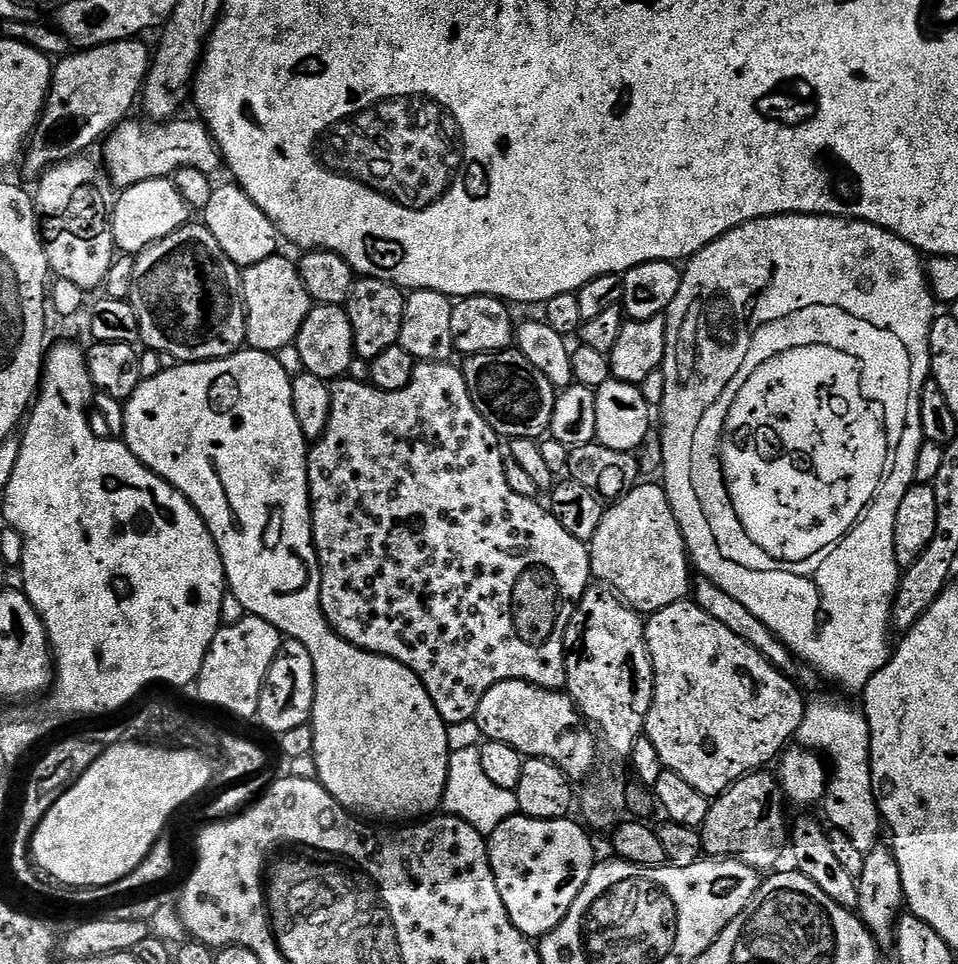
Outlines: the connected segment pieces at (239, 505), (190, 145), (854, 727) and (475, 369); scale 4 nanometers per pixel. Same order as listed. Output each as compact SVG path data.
M241 350L233 352L230 356L225 356L223 360L177 363L172 366L176 368L168 368L161 376L154 377L152 388L146 390L144 388L139 394L133 394L127 398L124 404L124 435L122 440L151 472L157 472L166 483L174 485L196 507L200 517L208 524L214 542L220 551L220 556L224 559L226 584L230 594L238 598L238 602L242 604L245 613L270 622L281 632L281 635L284 635L287 639L302 642L306 646L306 650L310 651L311 660L314 662L314 674L316 675L316 697L314 698L310 721L312 738L310 752L311 755L316 755L315 779L320 781L322 787L342 807L361 818L377 816L380 819L377 821L380 822L416 822L421 818L431 817L444 803L448 757L450 755L448 746L449 725L438 714L426 686L407 666L396 660L391 660L389 656L380 656L377 652L367 652L354 647L338 635L329 626L328 620L324 618L324 611L320 607L320 560L317 558L316 546L313 542L312 502L308 495L310 441L298 422L298 414L294 414L293 377L288 376L287 370L276 359L277 357L271 352Z
M179 120L157 125L157 129L124 122L107 137L108 145L104 148L104 156L108 159L106 168L121 189L147 180L171 177L182 168L197 168L216 186L229 179L230 169L207 127L203 123L195 124L192 120Z
M816 700L807 705L804 710L804 717L800 722L800 728L797 729L795 739L799 741L805 748L811 748L813 752L826 758L830 765L830 779L828 787L824 793L822 801L822 809L828 815L827 823L833 829L842 834L846 834L846 838L850 838L850 842L854 842L854 846L858 846L858 850L865 854L877 847L880 836L882 834L882 821L880 811L876 805L876 799L872 793L872 763L868 757L870 750L870 730L868 729L868 720L859 711L851 712L844 704L839 704L836 700Z
M505 350L489 352L485 356L476 354L469 360L472 361L469 362L468 368L466 367L466 375L468 386L472 390L474 406L478 406L478 414L482 414L486 422L490 422L492 429L501 438L539 441L551 429L558 390L552 385L550 378L546 378L546 374L538 370L538 366L531 364L530 358L526 358L518 350Z

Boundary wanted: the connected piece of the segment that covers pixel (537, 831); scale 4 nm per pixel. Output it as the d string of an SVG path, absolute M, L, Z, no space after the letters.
M517 814L506 818L506 822L502 822L502 826L498 826L498 830L487 837L488 857L498 894L502 894L502 906L506 906L510 922L523 936L539 938L551 932L570 910L586 878L590 878L590 870L597 863L598 855L592 849L589 829L583 823L580 824L575 824L572 818L539 820L533 816Z

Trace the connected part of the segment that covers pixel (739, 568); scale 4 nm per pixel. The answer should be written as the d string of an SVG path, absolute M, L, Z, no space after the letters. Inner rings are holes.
M763 216L763 217L762 217L762 218L758 218L758 219L757 219L757 220L745 220L745 221L744 221L744 222L743 222L743 223L740 223L740 224L738 224L738 225L735 225L735 226L732 226L732 227L729 227L729 228L728 228L728 229L727 229L727 230L724 230L724 231L728 231L728 232L724 232L724 233L722 233L722 234L721 234L721 236L720 236L720 237L718 237L718 238L717 238L717 240L712 240L712 241L710 241L710 242L709 242L709 244L708 244L708 245L706 245L706 246L705 246L705 248L704 248L704 249L702 249L702 250L701 250L701 252L696 252L696 253L694 253L694 252L695 252L695 251L693 251L693 252L692 252L692 253L691 253L691 256L692 256L692 255L693 255L693 256L692 256L692 261L690 261L690 262L689 262L689 264L688 264L688 265L686 265L686 266L685 266L685 265L683 265L683 268L682 268L682 275L681 275L681 277L680 277L680 289L679 289L679 290L678 290L678 294L677 294L677 295L676 295L676 297L675 297L675 298L674 298L674 302L670 302L670 306L669 306L669 307L668 307L668 311L667 311L667 313L666 313L666 319L667 319L667 322L668 322L668 325L667 325L667 326L666 326L666 354L665 354L665 355L664 355L664 362L663 362L663 365L662 365L662 371L663 371L663 372L664 372L664 374L665 374L665 380L666 380L666 392L665 392L665 400L664 400L664 402L663 402L663 405L662 405L662 412L664 412L664 480L663 480L663 479L662 479L662 487L663 487L663 489L664 489L664 491L665 491L665 492L667 492L667 493L668 493L668 501L670 501L670 502L671 502L671 503L672 503L672 513L674 513L674 514L675 514L675 515L676 515L676 521L677 521L677 522L679 522L679 523L680 523L680 533L681 533L681 534L683 534L683 536L684 536L684 545L686 545L686 546L687 546L687 547L688 547L688 555L689 555L689 557L690 557L690 560L691 560L691 563L692 563L692 564L693 564L693 565L694 565L694 568L695 568L695 571L696 571L696 568L697 568L697 570L698 570L698 571L700 571L700 573L699 573L699 575L700 575L700 576L701 576L701 577L703 577L703 579L705 579L705 580L709 580L709 581L710 581L710 582L714 582L714 583L715 583L715 584L716 584L716 585L718 585L718 586L719 586L719 587L720 587L720 589L722 589L722 591L724 591L724 593L725 593L725 594L726 594L726 595L727 595L727 596L729 596L729 597L730 597L730 598L734 598L734 602L742 602L742 606L746 606L746 610L750 610L750 614L754 614L754 618L758 618L758 622L762 622L762 623L763 623L763 624L764 624L764 625L765 625L765 626L767 626L767 627L768 627L768 629L770 629L770 631L771 631L771 632L772 632L772 633L773 633L773 634L774 634L774 635L776 635L776 636L777 636L777 637L778 637L778 638L779 638L779 640L781 640L781 642L783 642L783 644L785 644L785 645L786 645L786 646L787 646L787 647L788 647L788 648L789 648L789 650L790 650L790 651L792 651L792 655L793 655L793 657L795 657L795 659L796 659L796 660L797 660L797 661L799 661L799 663L800 663L800 660L801 660L801 662L802 662L802 663L804 663L804 664L809 664L809 666L810 666L810 667L812 667L812 668L813 668L813 670L814 670L814 671L816 671L816 672L821 672L821 674L822 674L822 675L824 675L824 676L829 676L829 678L830 678L830 679L832 679L832 680L833 680L833 682L834 682L834 683L836 683L836 684L841 684L841 686L842 686L842 687L844 687L844 688L856 688L856 690L862 690L862 689L863 689L863 688L865 688L865 686L866 686L866 685L867 685L867 684L868 684L868 679L869 679L869 678L871 678L871 676L873 676L873 675L874 675L874 674L875 674L875 673L876 673L876 671L877 671L877 670L878 670L878 669L879 669L879 668L883 668L883 667L884 667L884 665L885 665L885 664L887 664L887 662L888 662L888 657L889 657L889 655L890 655L890 644L889 644L889 648L888 648L888 624L889 624L889 628L890 628L890 621L891 621L891 620L892 620L892 610L893 610L893 607L894 607L894 605L895 605L895 602L896 602L896 592L897 592L897 591L898 591L898 589L900 589L900 581L901 581L901 579L902 579L902 565L900 565L900 564L899 564L899 563L898 563L898 562L897 562L897 560L896 560L896 551L895 551L895 550L894 550L894 522L895 522L895 521L896 521L896 514L897 514L897 512L898 512L898 506L899 506L899 505L900 505L900 502L901 502L901 500L902 500L902 498L903 498L903 497L904 497L904 496L905 496L905 494L907 494L907 492L908 492L908 490L909 490L909 488L911 488L911 487L913 487L913 484L914 484L914 481L915 481L915 480L912 480L912 479L914 479L914 478L915 478L915 476L916 476L916 447L918 447L918 446L919 446L919 444L922 444L922 441L923 441L923 440L924 440L924 431L923 431L923 430L922 430L922 426L921 426L921 425L920 425L920 405L921 405L921 403L922 403L922 397L923 397L923 396L924 396L924 395L925 395L925 392L926 392L926 387L925 387L925 388L924 388L924 383L926 383L926 382L927 382L927 383L929 383L929 380L930 380L930 357L929 357L929 354L928 354L928 339L929 339L929 338L930 338L930 334L931 334L931 333L932 333L932 322L933 322L933 320L935 320L935 319L936 319L936 317L937 317L937 315L938 315L938 309L936 309L936 307L938 307L938 304L937 304L937 301L936 301L936 300L935 300L935 299L934 299L934 297L933 297L933 294L932 294L932 290L931 290L931 288L929 288L929 286L928 286L928 277L927 277L927 275L926 275L926 268L925 268L925 265L924 265L924 264L923 264L923 263L922 263L922 256L921 256L921 253L919 253L919 252L917 252L917 250L916 250L916 248L915 248L915 247L914 247L914 246L910 246L910 245L909 245L909 244L908 244L908 243L907 243L907 242L905 242L905 240L903 240L903 239L902 239L902 238L898 238L898 237L897 237L897 236L896 236L896 235L894 235L894 234L893 234L893 233L892 233L892 232L887 232L887 231L886 231L886 229L884 229L884 228L879 228L879 227L878 227L878 226L874 226L874 225L873 225L873 224L867 224L867 222L866 222L866 221L865 221L865 220L849 220L849 219L847 219L847 218L845 218L845 217L842 217L842 216ZM796 344L800 344L800 348L796 348L796 352L780 352L780 361L779 361L779 362L774 362L774 363L773 363L773 364L771 364L771 363L770 363L770 362L750 362L750 359L748 359L748 358L746 358L746 354L747 354L747 353L757 353L757 352L758 352L758 353L759 353L759 354L760 354L760 356L768 356L768 353L769 353L769 351L770 351L770 350L775 350L775 349L781 349L781 348L788 348L788 346L789 346L789 345L796 345ZM716 354L732 354L732 358L730 358L730 360L718 360L718 356L716 356Z

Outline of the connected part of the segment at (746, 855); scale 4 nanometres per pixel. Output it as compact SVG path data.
M753 770L747 776L733 782L709 803L704 823L698 829L698 840L704 843L704 848L708 851L705 853L709 857L726 856L746 862L748 866L755 868L761 874L771 873L779 865L776 863L780 860L780 851L783 848L785 851L786 841L790 836L786 824L784 828L784 808L786 809L786 801L784 791L780 789L779 779L773 773L771 776L768 770Z

